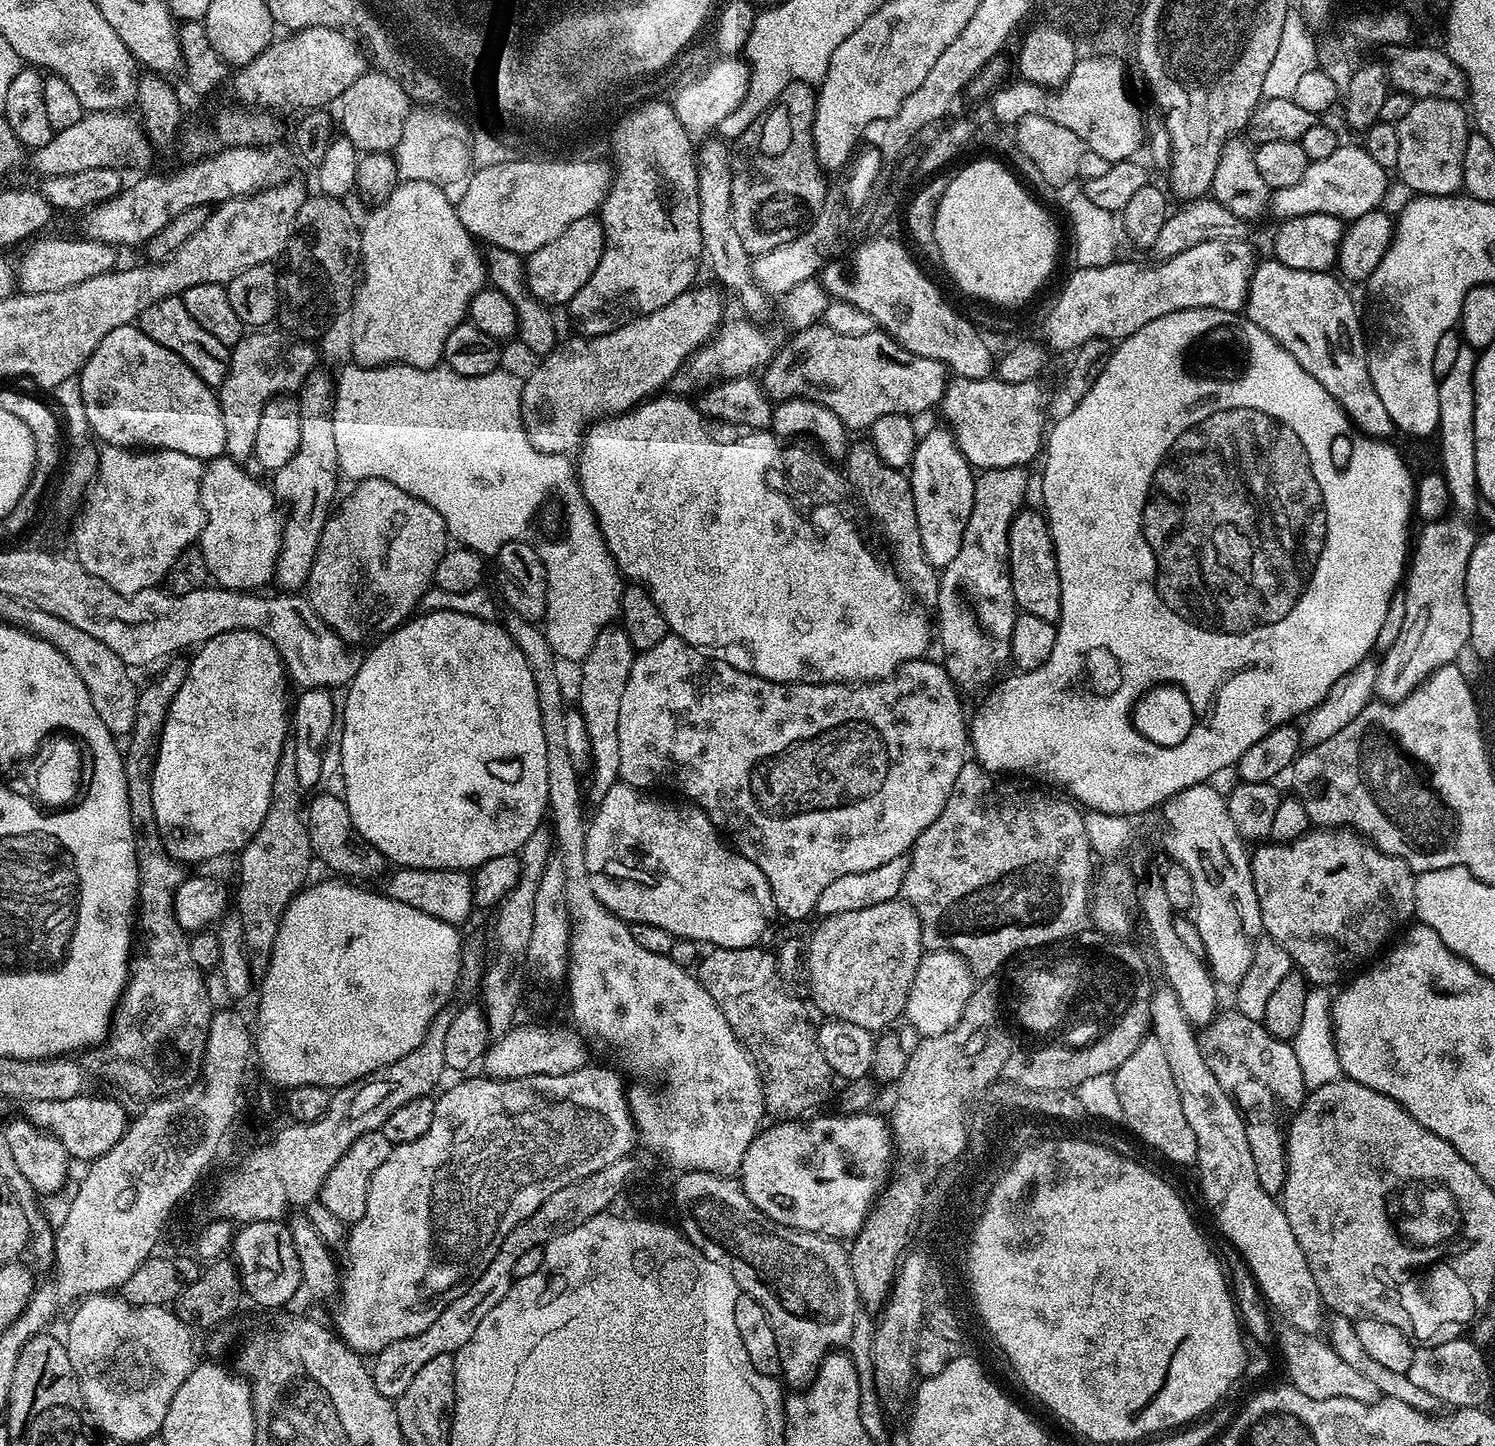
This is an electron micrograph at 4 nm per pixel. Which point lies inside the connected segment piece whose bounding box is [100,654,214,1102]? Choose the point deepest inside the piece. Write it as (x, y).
(156, 1045)

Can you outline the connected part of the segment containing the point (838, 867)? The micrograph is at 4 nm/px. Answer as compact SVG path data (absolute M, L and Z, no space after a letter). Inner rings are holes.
M671 634L662 642L658 642L658 646L650 646L650 650L637 655L635 662L630 666L630 678L626 678L626 690L622 693L622 707L618 709L620 780L631 786L631 788L641 790L669 788L672 792L681 792L688 799L685 801L691 802L697 808L701 808L710 818L712 825L731 841L735 851L746 857L750 862L754 862L754 866L758 866L758 870L762 870L762 874L766 874L766 882L770 882L770 890L776 903L776 910L781 917L784 915L788 920L804 920L808 915L813 915L816 912L822 890L825 890L830 882L834 882L836 878L841 878L846 874L858 874L862 871L873 870L874 867L882 866L883 863L890 862L892 859L903 857L916 843L916 839L920 837L922 830L926 830L926 826L930 826L930 822L934 822L934 818L938 818L938 814L942 814L942 806L946 806L946 798L950 798L950 790L954 790L954 778L958 778L958 770L962 770L962 766L966 763L966 753L970 748L970 728L966 723L966 712L964 716L964 708L960 705L961 693L949 678L943 663L936 661L935 664L932 658L911 660L902 665L901 668L896 669L895 673L889 676L888 679L871 682L857 682L855 684L845 684L843 682L839 684L776 684L772 680L763 680L761 676L757 676L751 670L743 672L742 669L735 668L734 665L727 664L724 660L711 660L708 656L711 655L705 654L701 649L692 644L687 644L686 641L679 640Z

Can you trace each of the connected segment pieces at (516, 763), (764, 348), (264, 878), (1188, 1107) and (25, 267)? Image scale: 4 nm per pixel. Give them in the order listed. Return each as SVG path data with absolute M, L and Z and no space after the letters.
M424 612L413 615L404 621L400 627L387 636L379 637L367 649L365 656L356 665L356 673L352 683L347 685L344 710L344 730L342 732L342 774L344 775L345 792L342 799L350 810L350 818L354 818L354 826L370 846L377 848L385 858L385 861L402 868L446 868L449 870L475 870L482 862L490 862L490 858L499 856L510 856L519 853L520 847L538 830L546 820L549 811L548 786L547 786L547 760L546 760L546 737L542 728L542 713L539 710L538 690L534 686L534 674L530 674L530 666L526 666L526 658L522 658L522 650L510 638L510 634L499 623L483 620L482 618L470 618L470 614L458 614L457 612Z
M736 320L733 324L725 323L713 339L689 356L688 361L672 375L671 391L676 394L696 394L701 391L702 386L711 385L719 380L731 380L733 376L747 376L755 373L756 367L759 369L767 365L774 352L774 348L768 345L767 334L756 325L759 323L744 320Z
M291 746L285 747L282 758L278 762L278 770L274 774L274 790L270 798L270 810L258 828L258 834L247 846L241 848L238 853L240 859L240 885L234 888L234 912L240 918L244 946L248 953L248 965L252 968L253 977L263 977L268 969L270 954L274 946L274 938L278 938L278 926L282 922L282 914L293 896L305 887L309 879L308 871L314 865L312 847L310 846L310 834L305 817L300 808L300 796L302 789L298 786L298 773L294 771L294 750Z
M1160 986L1153 991L1150 1002L1150 1032L1158 1042L1162 1042L1162 1050L1166 1054L1166 1062L1174 1078L1174 1086L1178 1086L1178 1098L1182 1098L1182 1114L1186 1114L1186 1122L1190 1122L1190 1130L1194 1130L1194 1138L1198 1142L1196 1164L1198 1169L1200 1168L1200 1192L1204 1195L1221 1234L1228 1239L1227 1243L1231 1247L1240 1252L1263 1299L1272 1308L1276 1307L1288 1319L1287 1323L1291 1327L1300 1332L1319 1333L1319 1328L1324 1324L1326 1309L1318 1294L1314 1274L1310 1274L1310 1266L1302 1254L1302 1246L1298 1246L1298 1238L1294 1238L1294 1230L1290 1230L1290 1222L1286 1222L1281 1201L1271 1196L1262 1186L1262 1182L1258 1182L1254 1158L1250 1154L1250 1142L1246 1142L1244 1117L1236 1108L1236 1103L1228 1097L1226 1090L1218 1086L1218 1078L1214 1078L1210 1066L1206 1066L1197 1031L1188 1016L1182 1014L1182 1006L1174 989Z
M77 238L77 240L39 240L29 243L23 249L25 252L24 257L20 260L20 268L18 264L15 269L20 292L46 294L54 290L66 290L70 286L78 286L78 282L82 282L86 278L113 271L117 267L116 252L118 252L118 248L115 244L83 238Z

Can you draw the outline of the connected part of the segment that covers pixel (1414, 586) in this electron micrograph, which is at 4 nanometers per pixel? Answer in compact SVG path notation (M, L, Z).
M1449 514L1443 520L1430 520L1423 525L1420 537L1415 537L1414 551L1410 556L1410 571L1402 595L1406 606L1406 618L1399 631L1398 640L1383 653L1379 661L1376 679L1376 696L1385 704L1398 704L1414 689L1419 688L1429 676L1442 666L1453 663L1470 640L1470 610L1466 602L1466 572L1470 566L1470 554L1478 539L1475 532L1460 516Z

